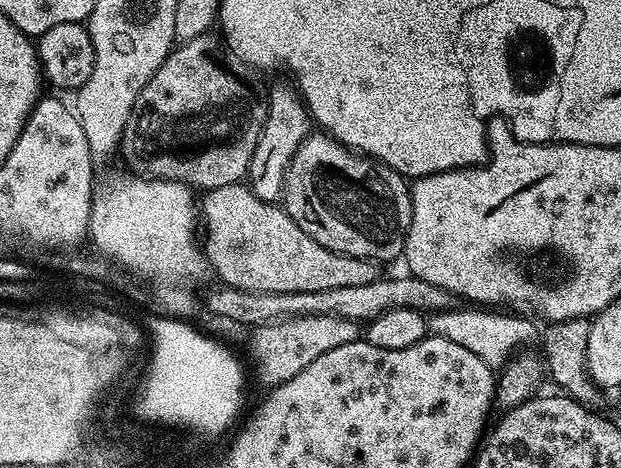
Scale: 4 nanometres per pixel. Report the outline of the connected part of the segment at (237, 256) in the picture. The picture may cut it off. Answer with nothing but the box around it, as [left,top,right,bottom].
[201,183,381,293]

